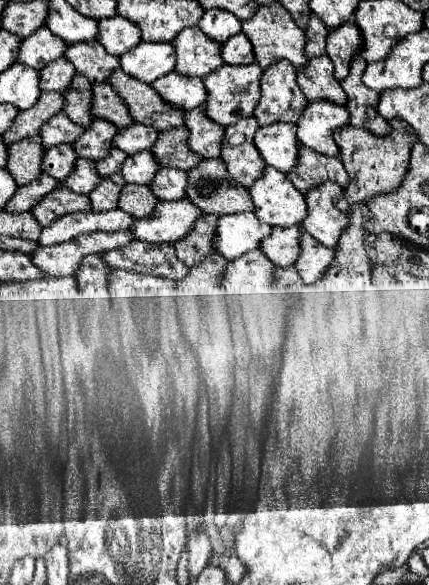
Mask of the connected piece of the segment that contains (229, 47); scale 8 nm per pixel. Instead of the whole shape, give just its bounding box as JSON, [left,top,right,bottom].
[222,33,254,65]

